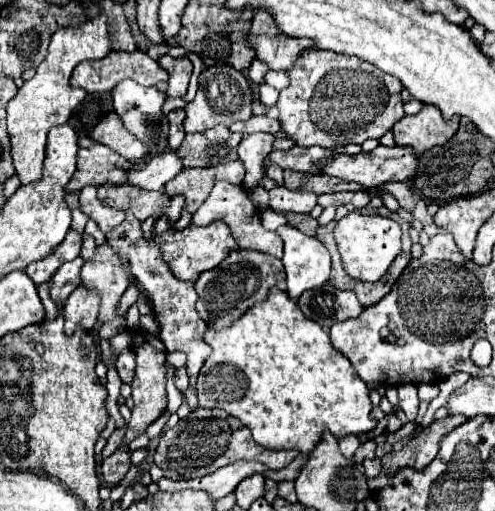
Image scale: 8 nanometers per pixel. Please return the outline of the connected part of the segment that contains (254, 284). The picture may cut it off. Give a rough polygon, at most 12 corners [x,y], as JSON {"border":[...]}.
{"border":[[234,250],[200,274],[196,310],[214,330],[232,326],[270,288],[284,266]]}

